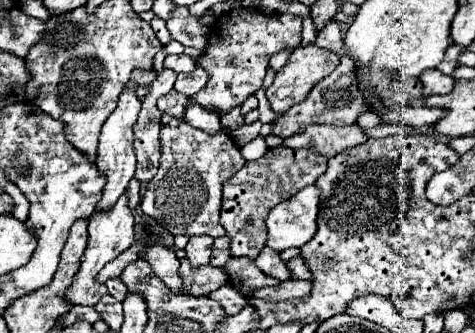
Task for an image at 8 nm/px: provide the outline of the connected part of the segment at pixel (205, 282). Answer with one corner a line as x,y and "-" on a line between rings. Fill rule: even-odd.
187,258
181,260
179,276
183,280
183,294
191,294
191,296
207,296
217,288
229,284
223,268
215,268
211,264
191,266

